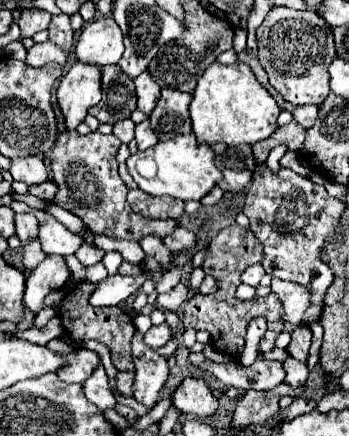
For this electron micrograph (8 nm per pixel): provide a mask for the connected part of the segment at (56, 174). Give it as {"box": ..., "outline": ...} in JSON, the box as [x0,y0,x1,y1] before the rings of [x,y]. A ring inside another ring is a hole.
{"box":[50,131,176,241],"outline":[[[64,131],[50,153],[50,171],[52,179],[56,179],[58,185],[58,193],[52,201],[58,207],[76,213],[90,227],[90,231],[98,235],[140,241],[140,237],[150,233],[158,237],[172,233],[172,229],[176,227],[174,219],[144,219],[130,209],[126,201],[128,187],[118,175],[118,145],[120,141],[116,135],[102,135],[98,131],[90,135],[78,135],[76,131]]]}

